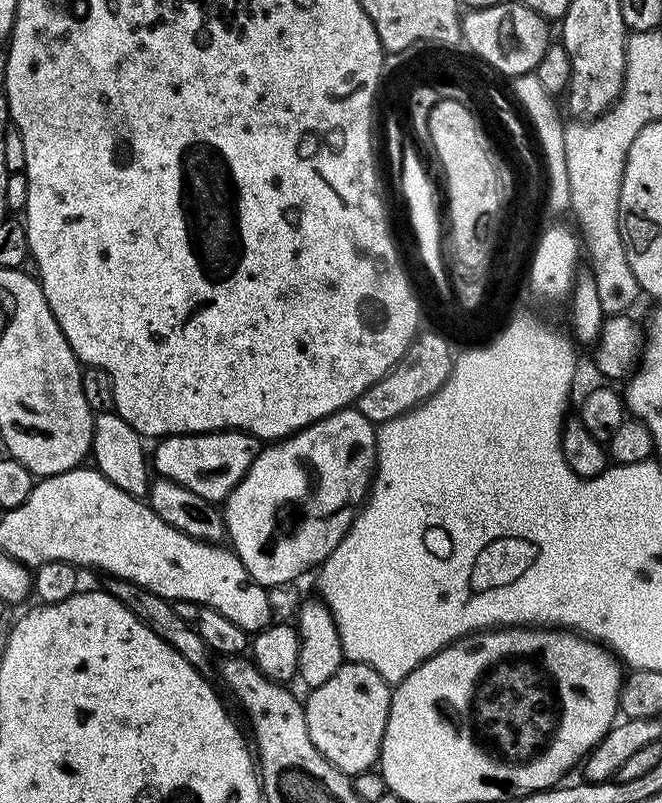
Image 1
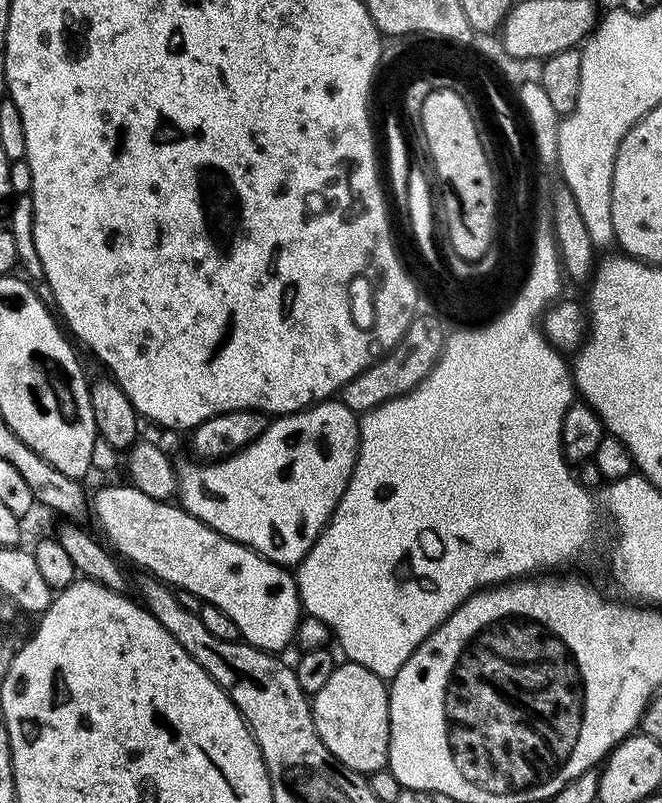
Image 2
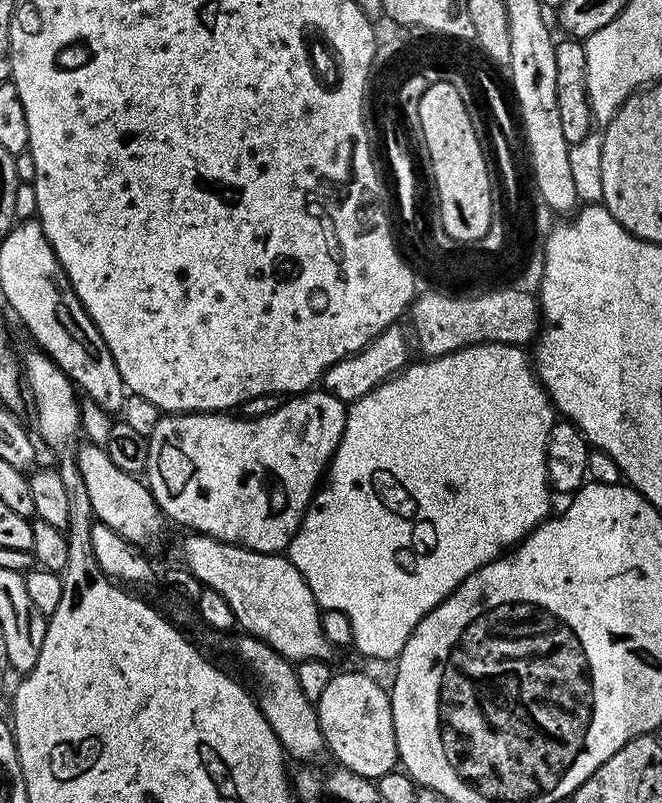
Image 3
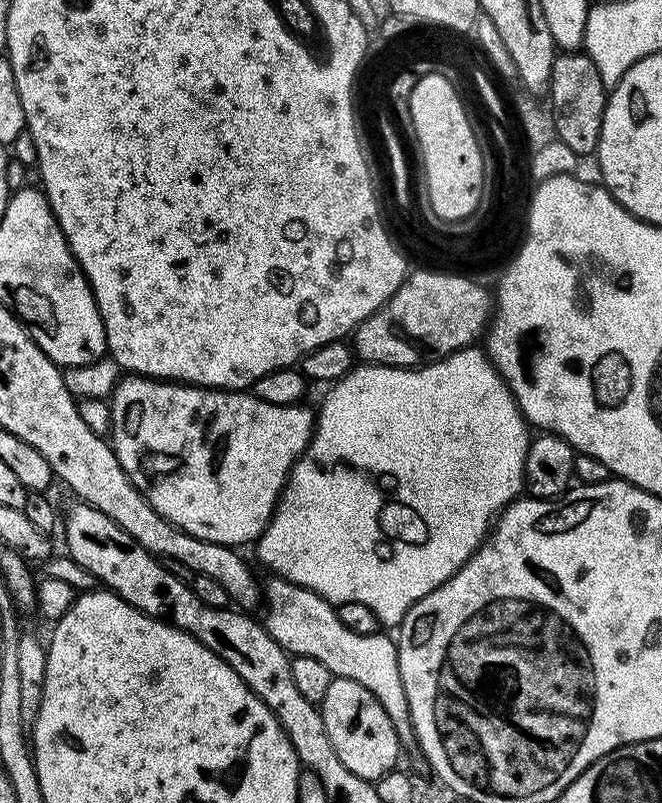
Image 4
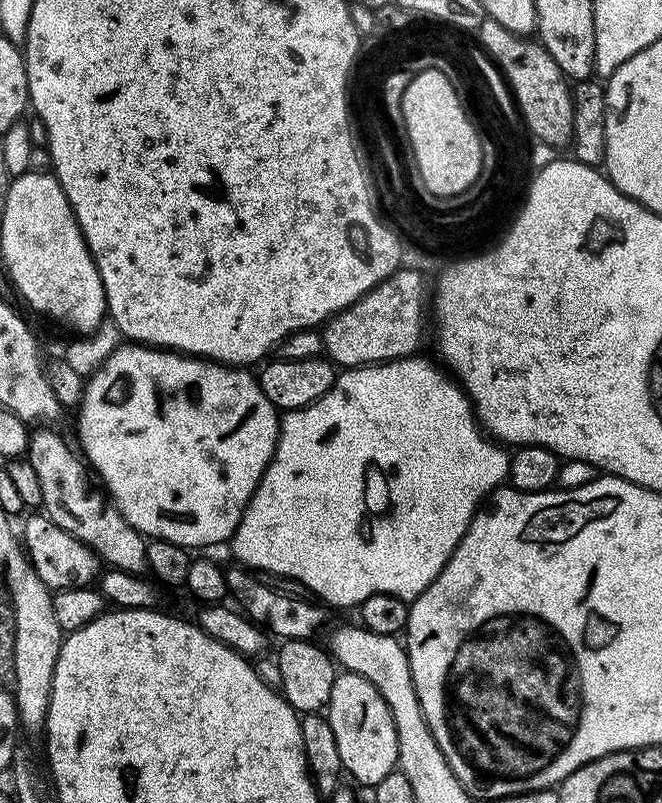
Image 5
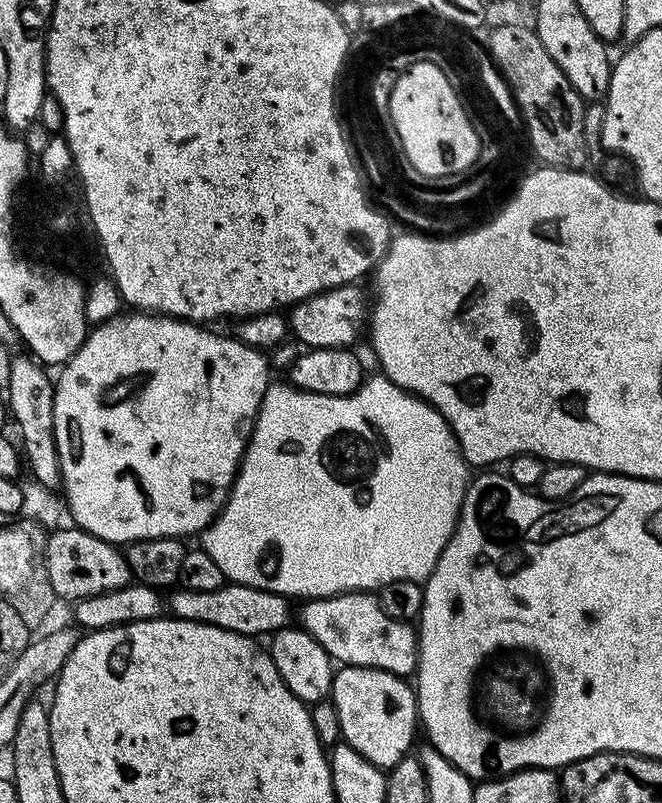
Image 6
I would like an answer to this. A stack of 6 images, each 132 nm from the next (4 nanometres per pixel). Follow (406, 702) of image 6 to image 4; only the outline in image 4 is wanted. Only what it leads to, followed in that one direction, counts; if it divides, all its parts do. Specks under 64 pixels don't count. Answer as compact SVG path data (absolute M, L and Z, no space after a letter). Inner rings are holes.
M337 676L330 682L330 690L326 690L326 698L318 707L330 746L334 746L338 758L342 758L342 766L346 766L350 774L375 782L397 767L396 759L402 751L400 739L386 710L382 710L378 698L374 698L366 686L358 686L358 682Z

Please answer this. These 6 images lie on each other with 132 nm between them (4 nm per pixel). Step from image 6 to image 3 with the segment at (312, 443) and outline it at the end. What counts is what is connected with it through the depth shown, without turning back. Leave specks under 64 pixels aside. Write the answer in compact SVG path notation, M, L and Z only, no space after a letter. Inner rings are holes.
M471 344L469 348L459 348L457 352L451 352L445 356L435 358L421 359L421 364L416 362L409 363L404 371L393 376L384 384L380 384L374 390L370 390L370 394L366 394L364 398L358 398L353 404L347 405L348 417L344 423L344 433L338 442L335 454L332 455L332 463L326 469L326 483L317 487L315 496L312 497L312 503L304 512L302 522L298 526L298 530L294 534L294 538L287 546L286 555L288 561L295 566L302 574L302 578L310 586L310 590L314 594L317 604L321 609L329 608L330 610L342 610L342 614L346 614L346 618L350 620L350 626L354 630L354 638L352 644L364 656L369 656L372 660L389 660L395 661L399 657L400 652L406 646L406 642L410 638L410 634L414 630L414 626L418 626L418 622L422 622L422 618L426 614L430 614L430 610L434 610L434 606L438 606L448 595L455 590L459 584L463 582L470 574L474 574L482 566L486 566L492 560L497 560L499 556L503 556L505 551L520 543L524 537L530 535L536 527L549 519L548 512L548 496L550 497L550 489L548 479L546 478L546 438L550 434L550 426L554 422L554 405L552 399L548 397L548 391L543 388L536 378L533 365L530 363L528 356L523 347L515 344Z

